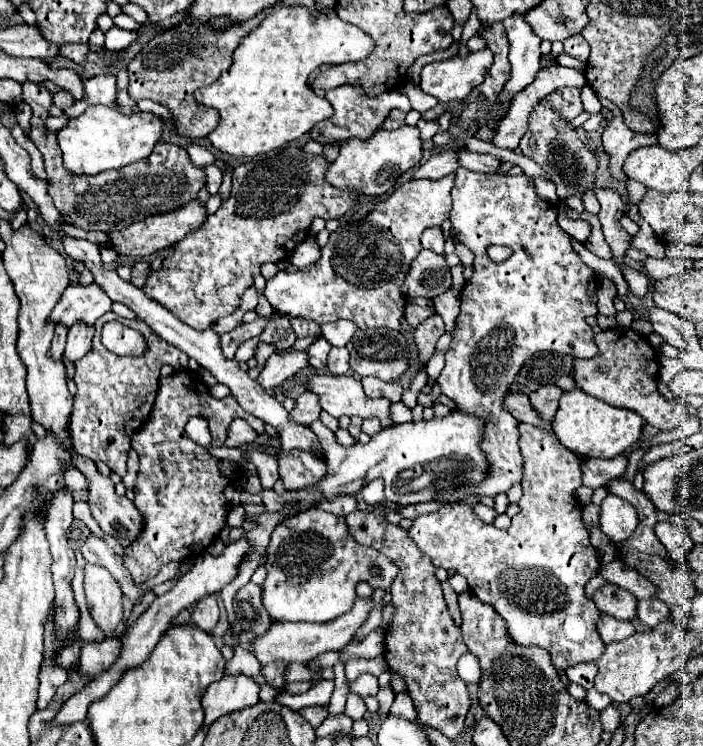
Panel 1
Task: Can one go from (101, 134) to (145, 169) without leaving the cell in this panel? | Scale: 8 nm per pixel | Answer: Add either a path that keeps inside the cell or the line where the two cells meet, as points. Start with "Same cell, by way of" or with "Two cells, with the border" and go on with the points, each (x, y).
Two cells, with the border (89, 175), (96, 175), (113, 169), (119, 170), (128, 164), (140, 162), (140, 160), (150, 156), (159, 142)

